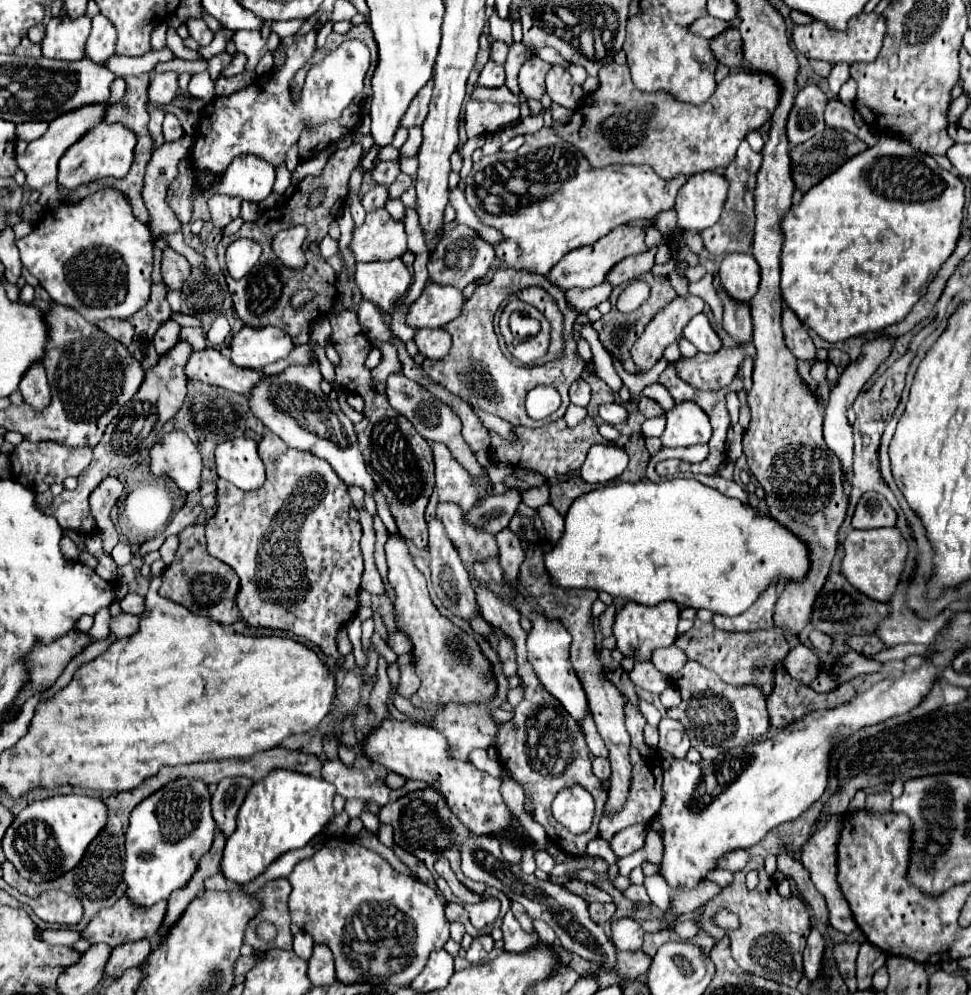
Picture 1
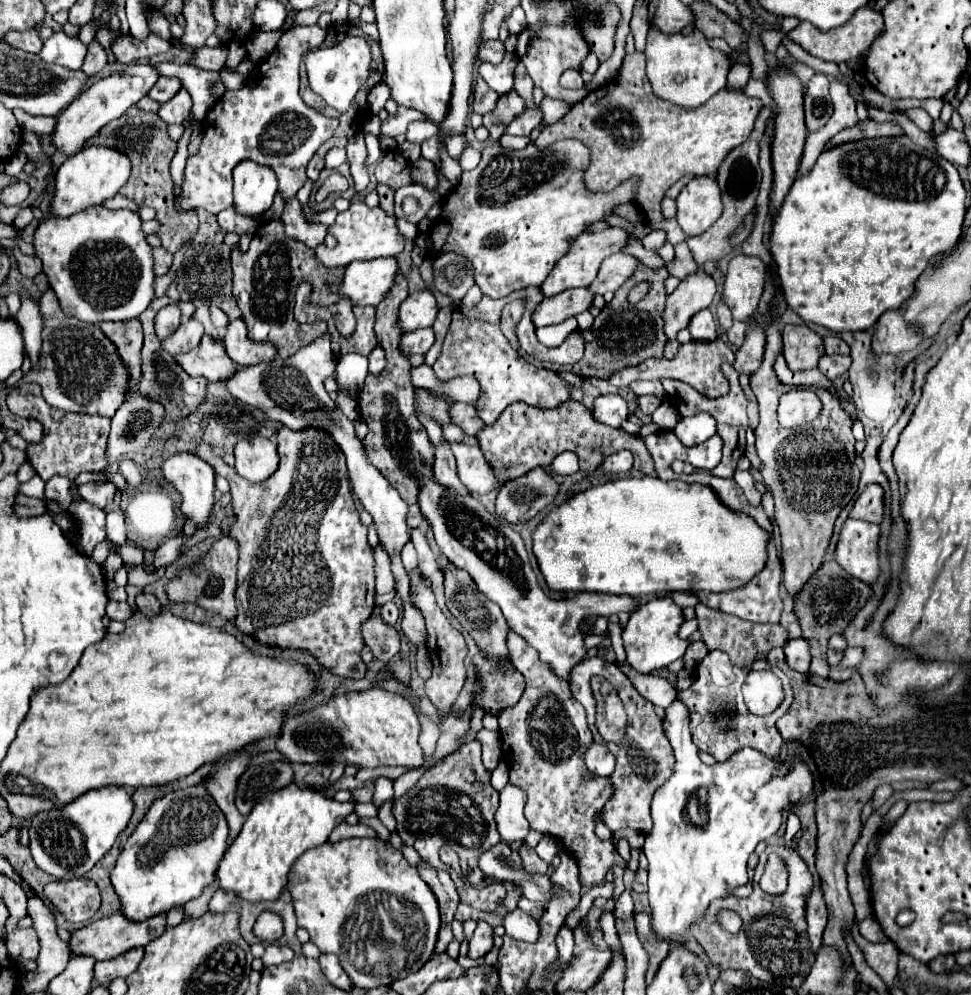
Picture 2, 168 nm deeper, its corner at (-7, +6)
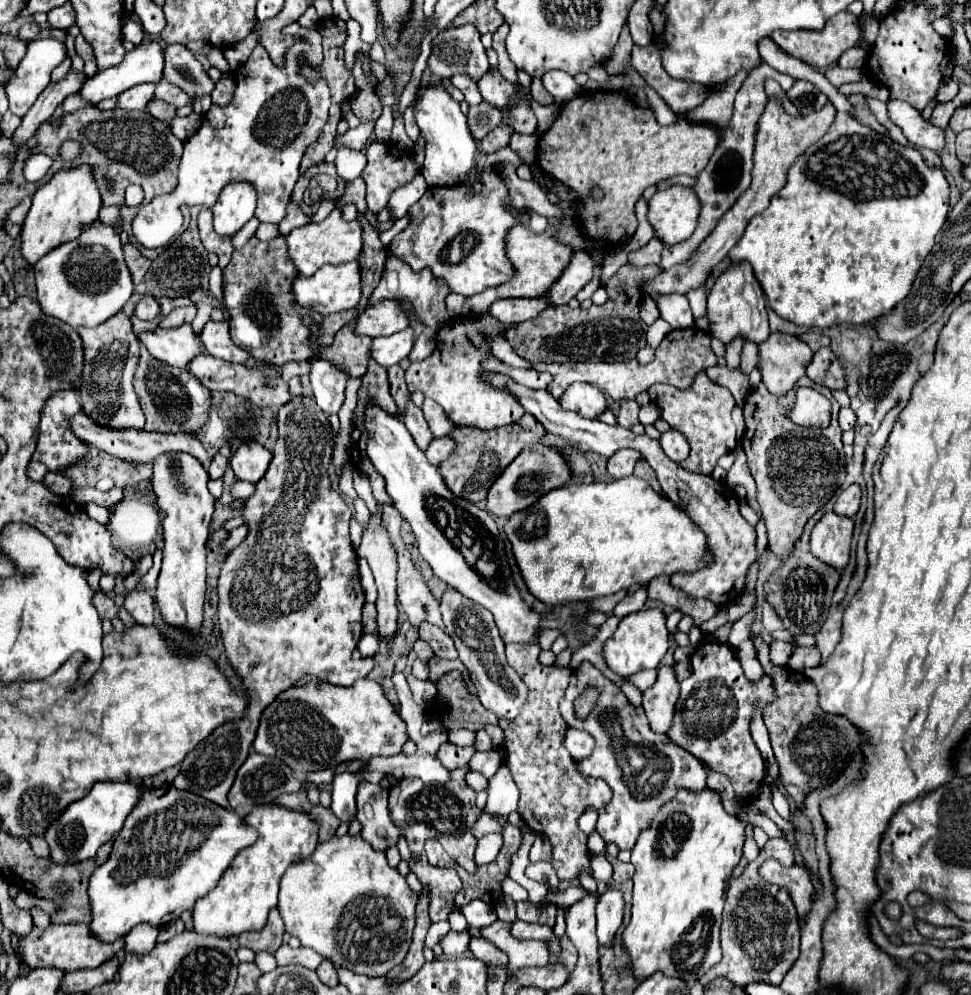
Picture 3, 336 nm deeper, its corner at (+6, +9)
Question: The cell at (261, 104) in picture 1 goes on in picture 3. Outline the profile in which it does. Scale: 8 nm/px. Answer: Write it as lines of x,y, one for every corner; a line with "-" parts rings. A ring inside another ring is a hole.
295,22
295,24
285,26
283,32
301,34
301,36
307,38
307,42
297,42
291,48
285,68
277,68
271,62
267,50
263,46
257,46
251,52
249,60
235,70
237,88
235,88
233,100
227,106
213,104
211,110
205,114
201,128
195,132
195,136
191,136
185,142
185,152
183,152
181,164
179,164
179,184
177,184
175,192
161,194
157,198
153,198
149,204
141,206
141,210
137,212
131,226
133,226
133,236
137,238
137,242
141,246
159,248
159,246
165,246
167,242
171,242
171,236
177,236
179,230
181,230
181,210
179,208
183,204
213,208
223,186
227,186
231,182
249,182
249,184
255,186
255,190
257,190
255,218
259,222
279,224
285,218
285,208
289,204
289,196
291,196
293,186
299,178
299,162
303,158
305,148
319,138
319,134
321,134
321,130
327,122
329,106
331,106
331,94
329,94
329,86
323,78
309,82
301,74
303,64
309,64
309,68
319,68
321,62
323,62
319,30
303,28

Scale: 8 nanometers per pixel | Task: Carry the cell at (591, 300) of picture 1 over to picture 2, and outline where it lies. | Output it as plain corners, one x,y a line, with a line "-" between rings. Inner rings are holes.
586,287
568,289
564,293
545,298
536,308
535,326
542,327
563,322
572,315
590,309
592,301
594,301
594,293
588,293

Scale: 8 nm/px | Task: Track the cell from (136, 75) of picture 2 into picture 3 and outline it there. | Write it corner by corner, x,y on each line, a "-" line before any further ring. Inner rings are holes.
153,40
153,42
139,44
131,52
127,52
119,66
113,66
109,70
97,72
93,78
87,78
87,82
81,88
81,96
95,106
99,100
105,100
105,98
111,98
115,94
121,94
127,88
133,88
133,86
143,84
143,82
157,84
161,78
163,78
163,46

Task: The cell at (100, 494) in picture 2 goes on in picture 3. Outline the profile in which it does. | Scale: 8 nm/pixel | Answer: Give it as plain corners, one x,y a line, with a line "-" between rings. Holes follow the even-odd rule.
47,472
45,478
43,478
43,484
55,492
55,494
61,494
61,496
67,496
73,488
73,482
67,478
67,476
61,476
61,474
55,474
55,472

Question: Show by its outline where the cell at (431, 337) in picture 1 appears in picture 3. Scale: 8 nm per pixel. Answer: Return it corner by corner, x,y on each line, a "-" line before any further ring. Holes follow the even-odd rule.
401,330
393,336
387,338
375,338
373,346
371,346
371,358
383,366
383,368
391,368
393,364
399,364
403,358
409,356
411,348
413,348
413,330

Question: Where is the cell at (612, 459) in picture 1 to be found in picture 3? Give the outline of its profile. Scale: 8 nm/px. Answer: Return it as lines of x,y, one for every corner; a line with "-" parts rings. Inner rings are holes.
619,450
615,456
609,458
607,462
607,472
613,476
613,478
627,478
633,474
635,470
635,464
643,458
643,454
639,454
637,450

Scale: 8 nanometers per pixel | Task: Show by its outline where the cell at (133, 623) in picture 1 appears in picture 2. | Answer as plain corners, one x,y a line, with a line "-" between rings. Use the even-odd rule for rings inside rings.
108,601
106,613
108,613
110,619
126,621
128,617
132,617
132,607
128,603
122,603
122,601

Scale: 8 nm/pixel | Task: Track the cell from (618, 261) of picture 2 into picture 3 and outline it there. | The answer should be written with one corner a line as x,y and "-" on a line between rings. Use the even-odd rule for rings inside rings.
575,252
567,264
567,270
563,270
563,276
555,280
555,286
551,286
543,298
549,302
549,306
569,304
569,300
575,298
575,294
591,280
593,270
595,262
585,252

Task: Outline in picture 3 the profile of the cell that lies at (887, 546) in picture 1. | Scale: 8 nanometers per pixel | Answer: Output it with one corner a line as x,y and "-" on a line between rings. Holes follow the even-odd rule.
825,512
811,530
811,554
821,562
843,570
849,562
853,520
835,512

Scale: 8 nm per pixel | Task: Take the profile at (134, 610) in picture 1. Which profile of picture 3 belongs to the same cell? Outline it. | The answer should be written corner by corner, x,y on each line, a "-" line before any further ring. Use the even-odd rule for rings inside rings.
143,590
129,592
127,598
125,598
125,608
135,618
137,624
141,624
141,626
153,624
155,606
153,606
153,598
147,592
143,592

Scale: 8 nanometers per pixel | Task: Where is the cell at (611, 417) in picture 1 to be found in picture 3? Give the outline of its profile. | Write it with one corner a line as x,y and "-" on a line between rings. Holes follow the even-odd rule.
575,382
559,398
563,410
577,412
583,418
597,418
605,410
605,396
591,384

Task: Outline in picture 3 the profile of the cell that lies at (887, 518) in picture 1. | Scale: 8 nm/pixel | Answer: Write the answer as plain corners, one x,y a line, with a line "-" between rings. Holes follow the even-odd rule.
851,484
849,488
845,488
839,494
839,498
837,498
835,506
833,506
833,512
851,518
851,516
857,514
859,502
861,502
861,488
859,488
859,484

